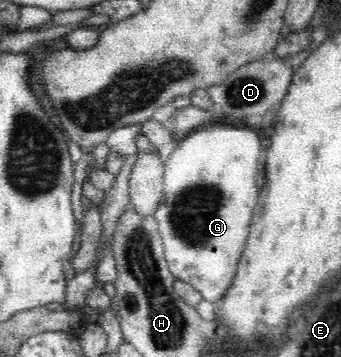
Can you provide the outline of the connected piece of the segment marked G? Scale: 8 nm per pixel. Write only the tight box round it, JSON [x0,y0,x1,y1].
[154,119,261,301]

